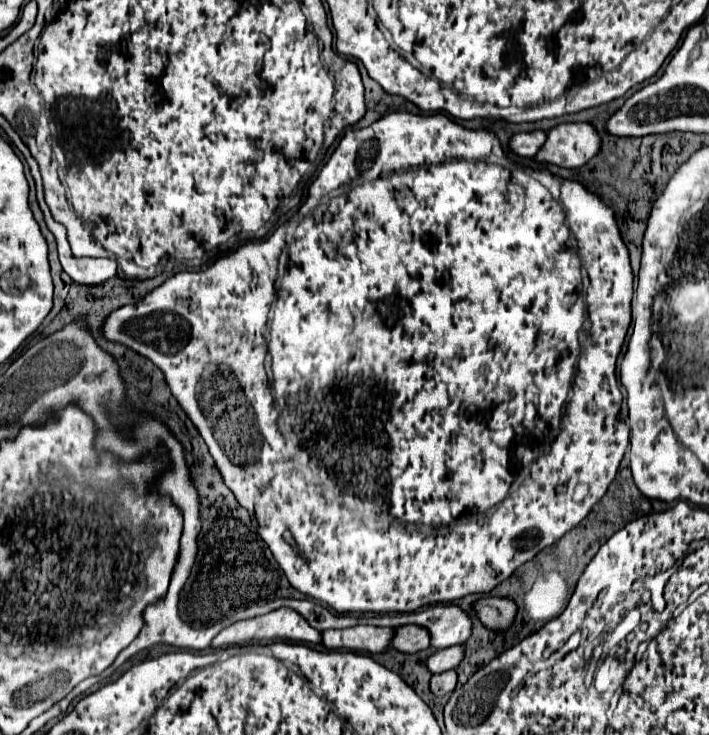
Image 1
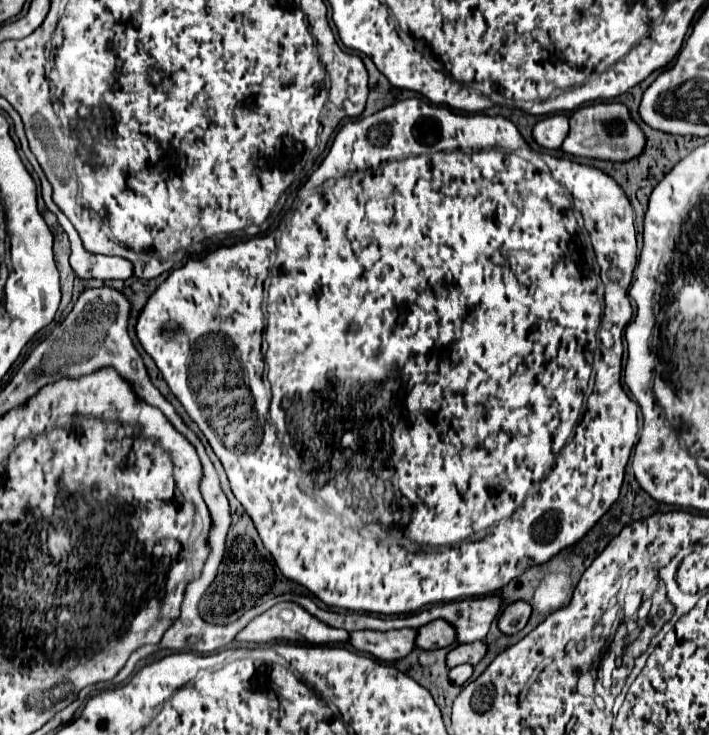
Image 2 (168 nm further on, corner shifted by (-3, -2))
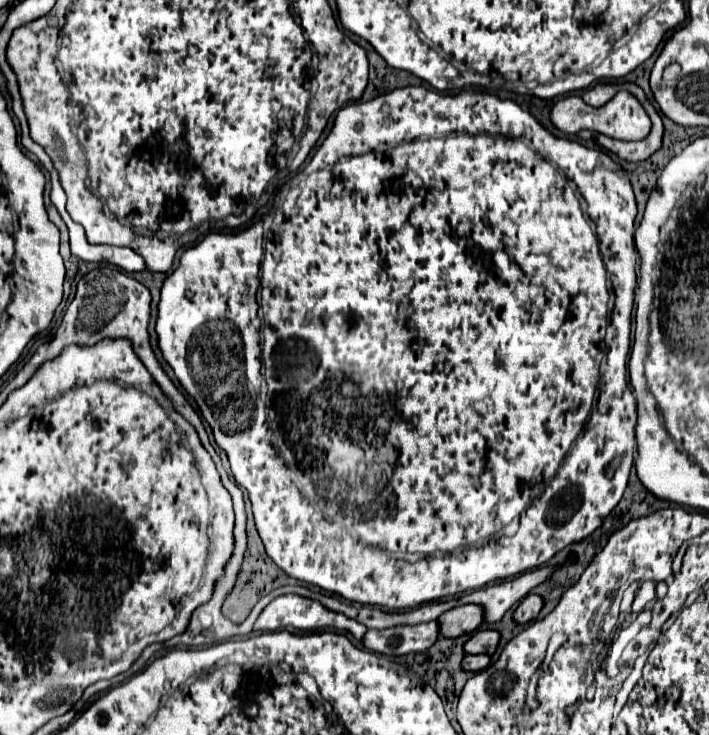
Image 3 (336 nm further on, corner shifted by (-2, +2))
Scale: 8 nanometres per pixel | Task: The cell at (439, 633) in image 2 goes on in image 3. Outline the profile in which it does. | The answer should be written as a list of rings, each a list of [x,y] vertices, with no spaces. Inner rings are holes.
[[[460,605],[452,611],[446,611],[440,619],[442,637],[460,637],[476,631],[484,623],[482,605]]]

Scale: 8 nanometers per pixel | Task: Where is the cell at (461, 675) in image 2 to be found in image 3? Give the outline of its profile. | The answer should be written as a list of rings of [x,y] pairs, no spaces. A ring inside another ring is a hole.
[[[466,655],[464,657],[464,669],[466,671],[482,671],[484,667],[490,665],[490,655]]]

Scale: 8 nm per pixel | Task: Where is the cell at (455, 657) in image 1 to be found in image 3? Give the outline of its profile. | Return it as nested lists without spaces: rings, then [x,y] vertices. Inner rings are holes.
[[[478,629],[464,645],[466,653],[488,653],[494,655],[500,641],[500,633],[494,629]]]

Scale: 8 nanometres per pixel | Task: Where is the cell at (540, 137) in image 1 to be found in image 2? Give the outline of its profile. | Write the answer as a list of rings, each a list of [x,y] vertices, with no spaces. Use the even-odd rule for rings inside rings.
[[[553,115],[539,121],[533,127],[533,141],[545,149],[559,149],[569,131],[569,119],[565,115]]]

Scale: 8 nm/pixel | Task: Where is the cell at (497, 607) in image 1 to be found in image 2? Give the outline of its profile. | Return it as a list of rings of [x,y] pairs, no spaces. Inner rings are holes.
[[[515,601],[501,611],[501,615],[497,617],[497,627],[505,635],[519,633],[527,625],[529,615],[531,615],[531,605],[525,601]]]

